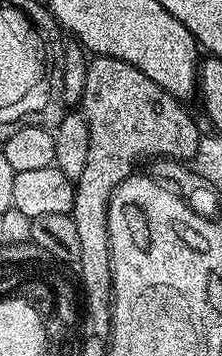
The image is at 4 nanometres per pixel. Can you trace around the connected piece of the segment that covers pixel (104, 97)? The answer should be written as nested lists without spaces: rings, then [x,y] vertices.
[[[93,57],[88,63],[85,91],[82,92],[79,109],[90,128],[90,153],[86,155],[86,168],[82,176],[75,179],[76,195],[72,218],[79,235],[80,282],[84,285],[82,295],[87,299],[86,313],[92,318],[92,329],[97,335],[109,333],[112,325],[112,261],[110,260],[110,236],[108,235],[108,205],[112,194],[126,179],[133,177],[139,158],[176,158],[192,160],[202,137],[202,130],[196,127],[188,115],[183,101],[167,94],[150,76],[138,72],[130,64],[117,58]]]

